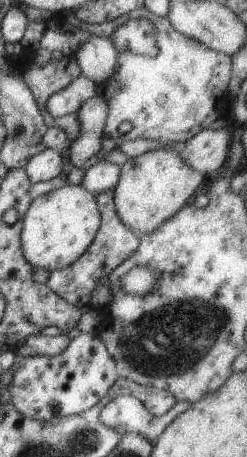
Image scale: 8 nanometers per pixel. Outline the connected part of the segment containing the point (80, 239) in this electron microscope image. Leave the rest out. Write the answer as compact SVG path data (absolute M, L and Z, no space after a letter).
M64 184L58 189L35 197L23 219L21 244L26 261L34 269L49 272L68 267L90 247L102 223L93 193L81 185Z

